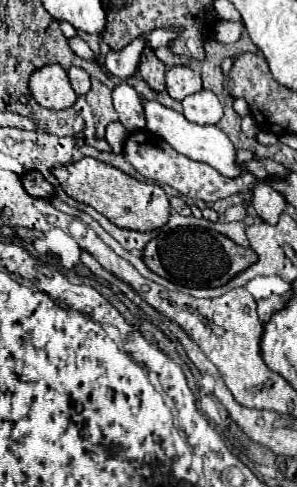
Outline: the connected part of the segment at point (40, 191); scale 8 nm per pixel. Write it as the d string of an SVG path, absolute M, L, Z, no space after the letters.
M29 170L21 174L21 184L33 198L51 198L53 196L53 186L35 170Z

